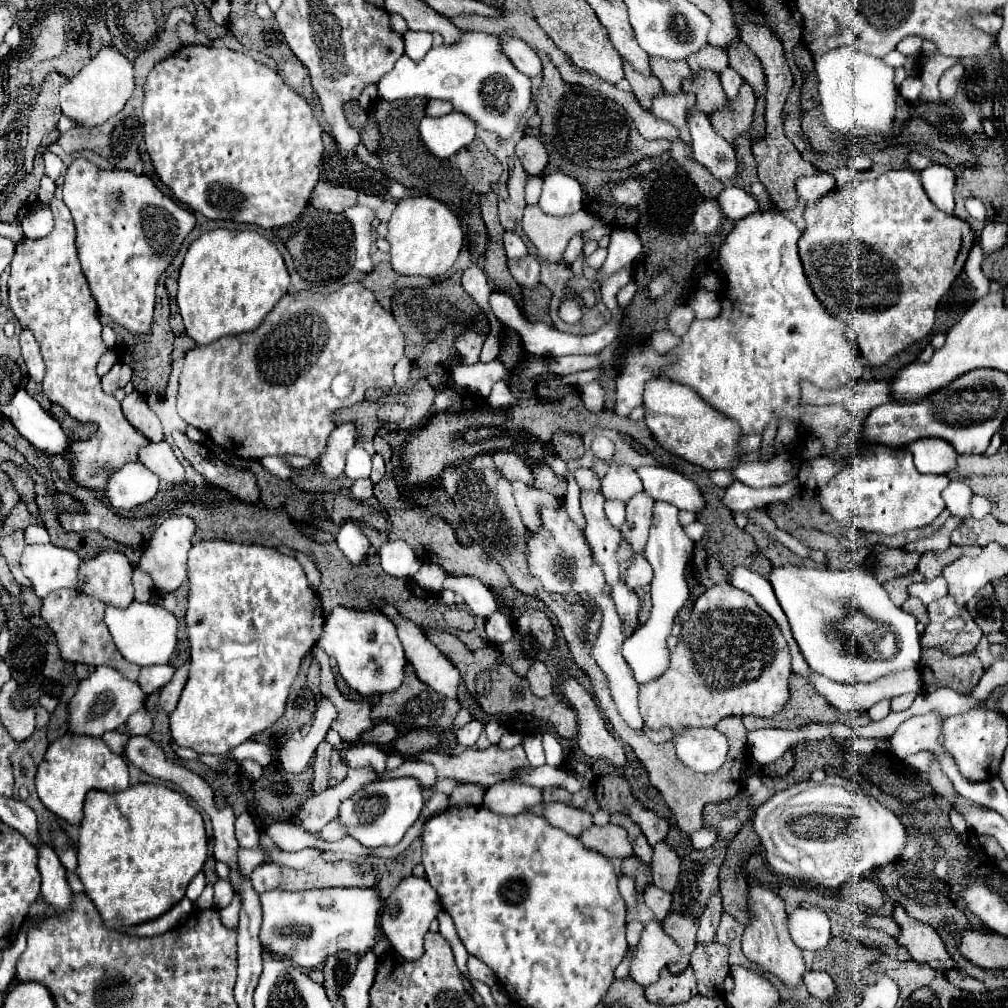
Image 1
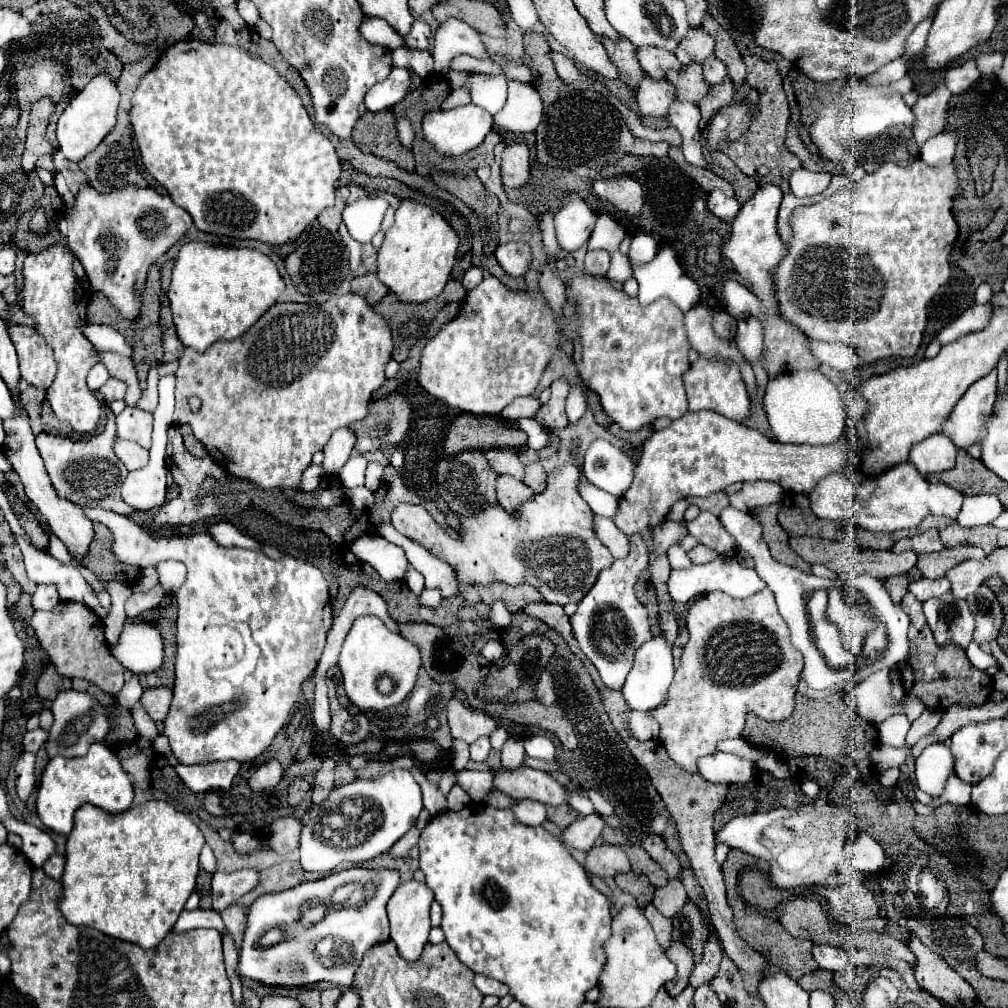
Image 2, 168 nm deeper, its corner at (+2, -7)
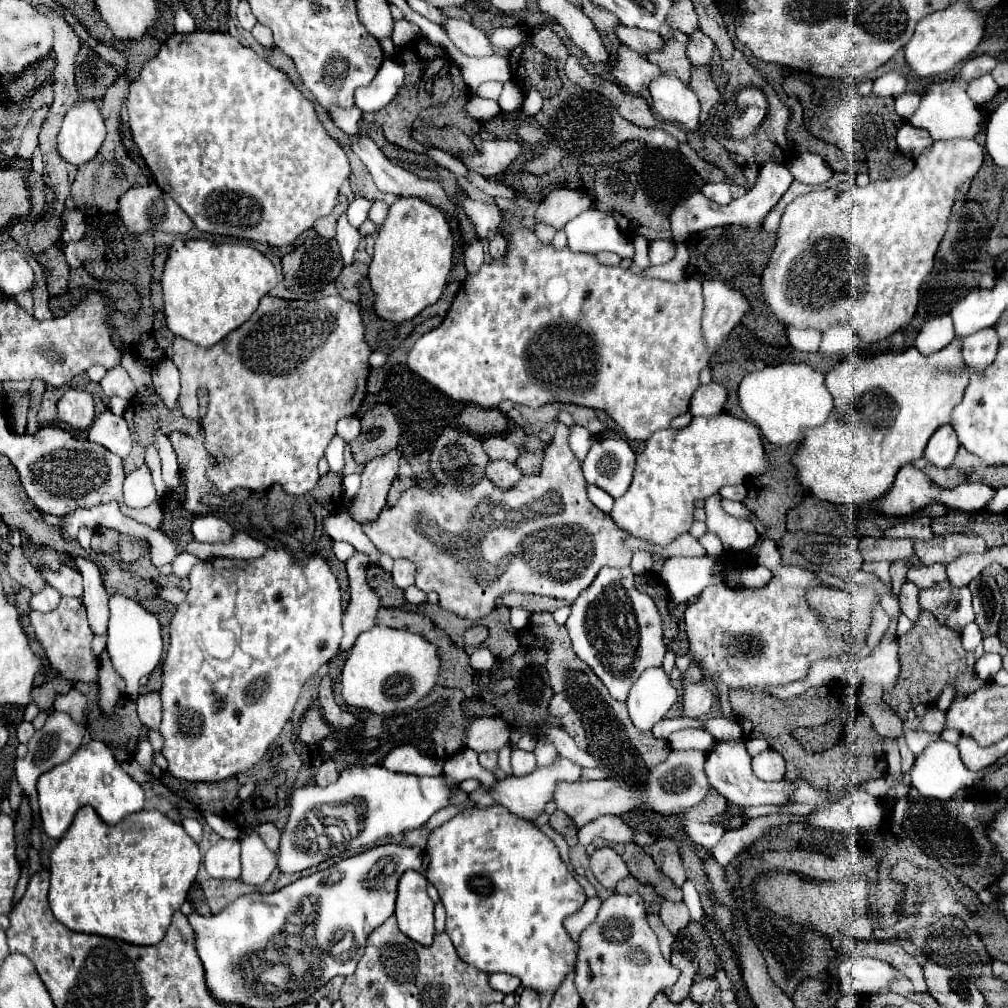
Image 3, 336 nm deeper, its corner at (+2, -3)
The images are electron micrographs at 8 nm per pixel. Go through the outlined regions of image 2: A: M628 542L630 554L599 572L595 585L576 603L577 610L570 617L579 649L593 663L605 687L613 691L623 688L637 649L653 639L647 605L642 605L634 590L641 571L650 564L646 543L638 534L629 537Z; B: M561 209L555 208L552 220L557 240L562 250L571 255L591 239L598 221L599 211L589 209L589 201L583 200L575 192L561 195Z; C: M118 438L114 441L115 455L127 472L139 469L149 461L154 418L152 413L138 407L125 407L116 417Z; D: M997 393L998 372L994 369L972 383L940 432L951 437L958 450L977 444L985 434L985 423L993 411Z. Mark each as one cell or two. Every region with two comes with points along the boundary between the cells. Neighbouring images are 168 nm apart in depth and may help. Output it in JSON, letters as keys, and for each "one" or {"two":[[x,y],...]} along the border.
{"A":"one","B":"one","C":{"two":[[118,438],[130,439],[148,450]]},"D":"one"}

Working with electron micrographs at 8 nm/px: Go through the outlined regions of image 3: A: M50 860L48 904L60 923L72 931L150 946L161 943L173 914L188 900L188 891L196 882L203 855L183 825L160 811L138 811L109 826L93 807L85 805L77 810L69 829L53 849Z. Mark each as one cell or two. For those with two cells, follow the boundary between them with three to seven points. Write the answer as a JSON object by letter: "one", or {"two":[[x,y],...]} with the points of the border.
{"A":"one"}

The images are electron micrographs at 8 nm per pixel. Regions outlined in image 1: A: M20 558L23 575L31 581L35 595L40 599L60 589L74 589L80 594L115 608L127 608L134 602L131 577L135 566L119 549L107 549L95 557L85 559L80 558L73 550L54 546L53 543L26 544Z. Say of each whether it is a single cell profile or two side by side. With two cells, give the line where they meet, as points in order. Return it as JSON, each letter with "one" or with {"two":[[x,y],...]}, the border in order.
{"A":{"two":[[80,558],[78,569],[79,583],[73,588]]}}

